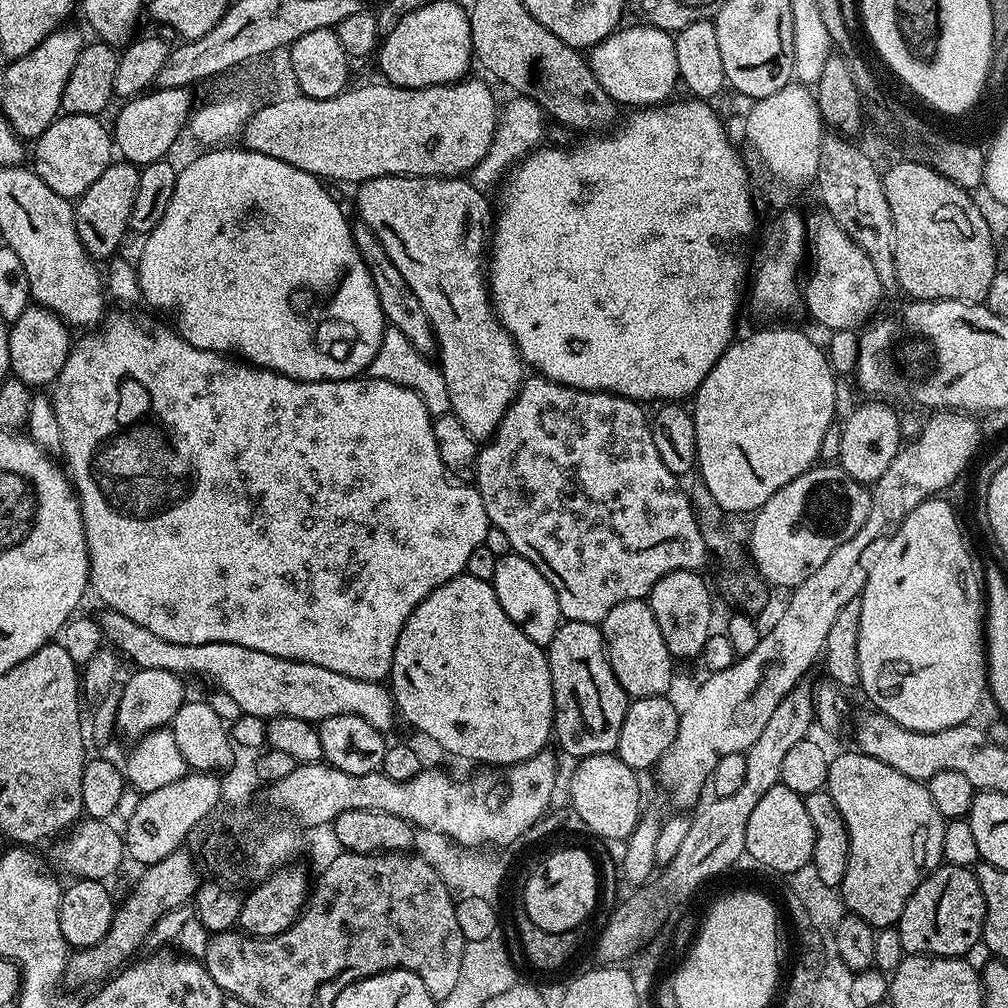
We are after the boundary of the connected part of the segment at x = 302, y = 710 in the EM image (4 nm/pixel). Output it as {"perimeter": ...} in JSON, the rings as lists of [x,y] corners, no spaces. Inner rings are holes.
{"perimeter":[[[111,610],[101,613],[98,623],[104,632],[105,641],[115,645],[121,657],[129,656],[136,663],[137,669],[170,670],[170,674],[181,678],[201,676],[214,687],[221,688],[240,707],[239,711],[246,715],[263,718],[289,716],[319,722],[350,714],[366,718],[366,722],[370,722],[374,730],[385,734],[391,733],[392,723],[398,720],[396,702],[383,683],[334,674],[334,670],[326,670],[326,666],[314,666],[310,662],[262,654],[262,650],[250,650],[250,646],[234,646],[222,642],[190,646],[166,642],[164,638],[158,638],[158,634],[150,634],[150,630],[138,626],[138,622],[130,622],[130,618],[122,614]]]}

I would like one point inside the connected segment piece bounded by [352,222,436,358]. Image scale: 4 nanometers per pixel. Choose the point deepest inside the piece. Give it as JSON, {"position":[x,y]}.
{"position":[402,310]}

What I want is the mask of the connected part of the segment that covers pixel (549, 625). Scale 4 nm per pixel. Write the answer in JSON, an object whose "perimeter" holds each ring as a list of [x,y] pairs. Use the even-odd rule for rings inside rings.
{"perimeter":[[[509,554],[497,559],[494,578],[490,583],[510,622],[514,622],[514,626],[518,626],[518,630],[522,630],[522,634],[526,634],[530,642],[547,646],[560,628],[562,617],[558,606],[558,594],[554,594],[554,586],[550,586],[546,578],[542,578],[542,570],[538,570],[538,566],[534,566],[534,562],[526,558]]]}

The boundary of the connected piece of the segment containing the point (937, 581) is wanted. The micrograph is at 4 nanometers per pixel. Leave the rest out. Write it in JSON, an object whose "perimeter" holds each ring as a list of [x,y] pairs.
{"perimeter":[[[944,498],[924,500],[904,519],[900,529],[890,537],[886,550],[874,562],[870,574],[864,583],[864,590],[858,599],[862,606],[862,622],[858,630],[858,666],[860,667],[859,687],[864,688],[868,700],[875,711],[889,716],[903,728],[919,732],[937,732],[950,726],[967,724],[976,715],[979,699],[986,690],[986,647],[985,647],[985,589],[982,587],[978,568],[972,565],[972,556],[968,553],[968,544],[964,541],[964,532],[960,529],[957,509]]]}

